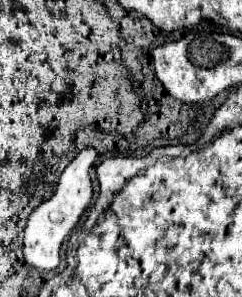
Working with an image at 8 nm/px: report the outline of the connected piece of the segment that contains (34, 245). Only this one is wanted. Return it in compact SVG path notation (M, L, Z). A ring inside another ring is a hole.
M93 147L83 149L61 173L57 189L51 199L43 201L31 215L29 223L25 227L25 239L23 239L23 255L25 261L41 271L51 271L59 265L59 253L61 253L61 243L67 237L67 233L79 223L83 211L93 199L93 185L89 177L89 169L97 159L97 151Z

